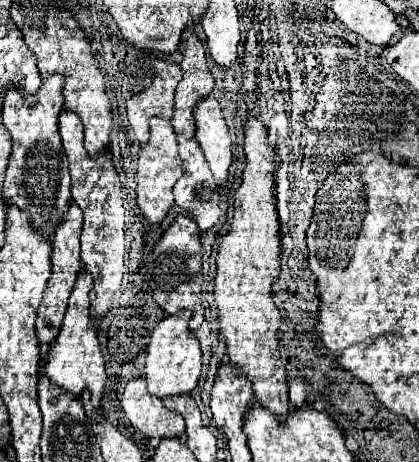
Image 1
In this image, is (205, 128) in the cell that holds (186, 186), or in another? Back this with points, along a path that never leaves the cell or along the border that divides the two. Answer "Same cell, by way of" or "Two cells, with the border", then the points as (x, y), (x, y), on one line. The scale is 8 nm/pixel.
Two cells, with the border (195, 137), (200, 143), (210, 170), (219, 185)

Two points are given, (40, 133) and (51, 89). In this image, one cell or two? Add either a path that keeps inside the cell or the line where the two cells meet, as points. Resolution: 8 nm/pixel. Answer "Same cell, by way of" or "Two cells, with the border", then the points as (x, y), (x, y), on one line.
Same cell, by way of (49, 113)

